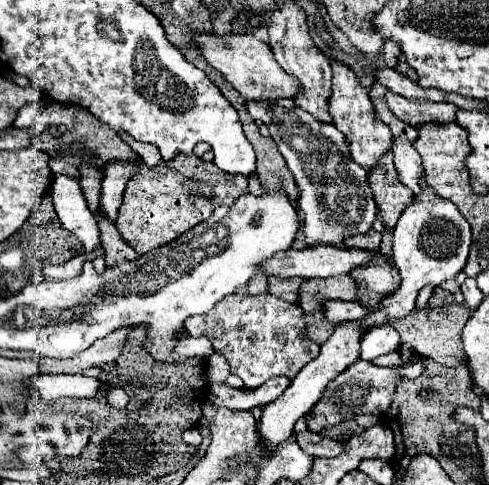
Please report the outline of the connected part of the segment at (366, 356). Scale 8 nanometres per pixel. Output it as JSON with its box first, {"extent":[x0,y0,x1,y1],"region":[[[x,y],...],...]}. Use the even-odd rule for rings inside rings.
{"extent":[360,324,400,360],"region":[[[376,324],[364,330],[360,342],[360,360],[374,360],[378,356],[396,352],[400,348],[400,336],[390,324]]]}

